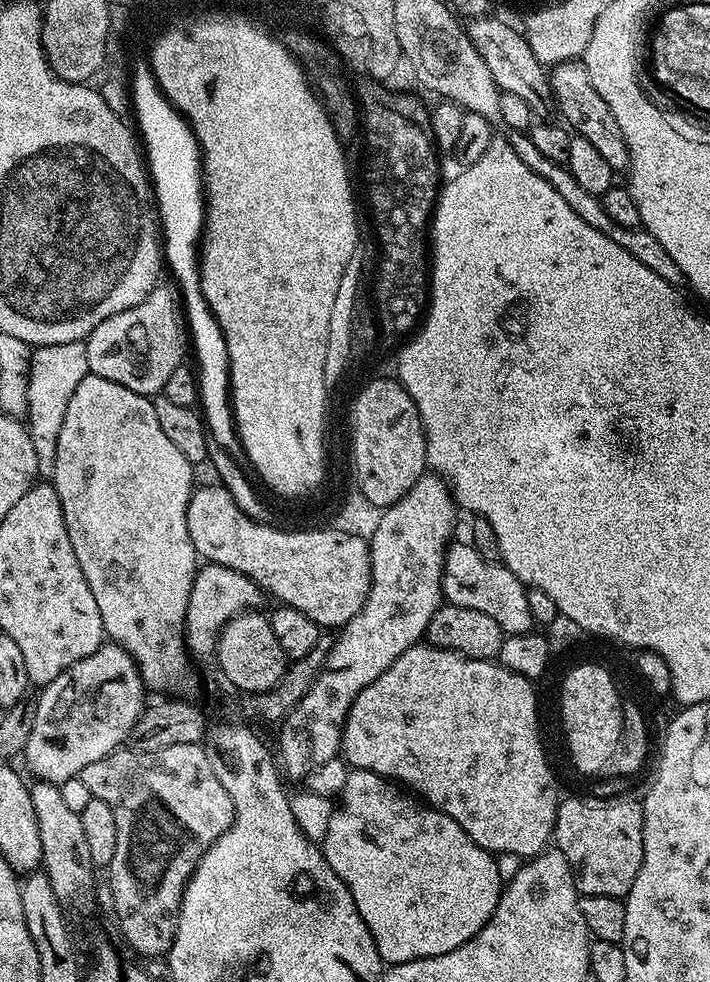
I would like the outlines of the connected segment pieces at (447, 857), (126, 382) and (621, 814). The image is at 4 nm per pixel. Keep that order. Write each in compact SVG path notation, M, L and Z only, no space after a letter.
M352 768L349 771L346 786L338 794L338 803L330 818L330 826L326 830L326 838L322 842L322 847L326 862L330 862L330 870L334 870L334 874L338 874L338 878L342 878L342 882L346 882L346 886L350 890L350 898L354 898L354 906L358 906L358 914L362 914L362 922L366 922L366 926L374 938L381 961L388 966L446 954L450 950L462 946L467 940L480 933L486 926L486 922L490 922L500 901L502 881L498 874L495 855L482 846L478 846L478 842L474 842L470 838L470 834L466 834L466 830L462 830L462 826L458 826L458 822L454 822L454 818L421 802L415 795L401 790L388 777L379 776L370 770Z
M157 286L138 306L106 318L87 336L86 362L91 375L110 378L126 390L152 398L163 393L170 374L185 363L184 346L186 350L186 316L181 301L172 297L170 289Z
M580 796L561 799L556 806L554 844L572 868L577 892L627 897L644 857L644 810L639 799L608 800L605 804L587 804Z

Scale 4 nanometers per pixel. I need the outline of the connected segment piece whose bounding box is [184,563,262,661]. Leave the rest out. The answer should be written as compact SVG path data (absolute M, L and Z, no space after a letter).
M205 563L197 567L194 586L190 586L190 602L186 606L186 622L184 623L184 641L188 644L188 651L197 661L215 657L216 643L220 641L220 631L232 621L232 617L242 612L259 609L262 590L253 580L246 578L238 570L230 570L230 566L218 566Z

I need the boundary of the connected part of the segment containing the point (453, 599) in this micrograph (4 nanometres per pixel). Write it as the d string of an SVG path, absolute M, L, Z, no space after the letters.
M453 543L444 556L444 573L440 579L444 587L444 600L454 606L466 606L470 610L478 610L481 614L490 614L494 622L507 635L531 632L534 621L530 614L528 588L517 576L504 567L503 563L482 558L471 543Z

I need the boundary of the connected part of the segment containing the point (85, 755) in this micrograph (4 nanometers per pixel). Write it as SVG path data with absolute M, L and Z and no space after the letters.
M105 642L94 654L74 662L54 682L43 685L40 700L35 701L36 717L34 727L30 730L30 738L22 753L22 760L28 763L36 780L45 780L51 784L64 784L70 778L79 776L90 762L98 762L98 758L106 758L117 751L127 741L134 730L134 722L144 713L146 707L146 689L140 678L140 671L130 658L126 649L117 644Z

